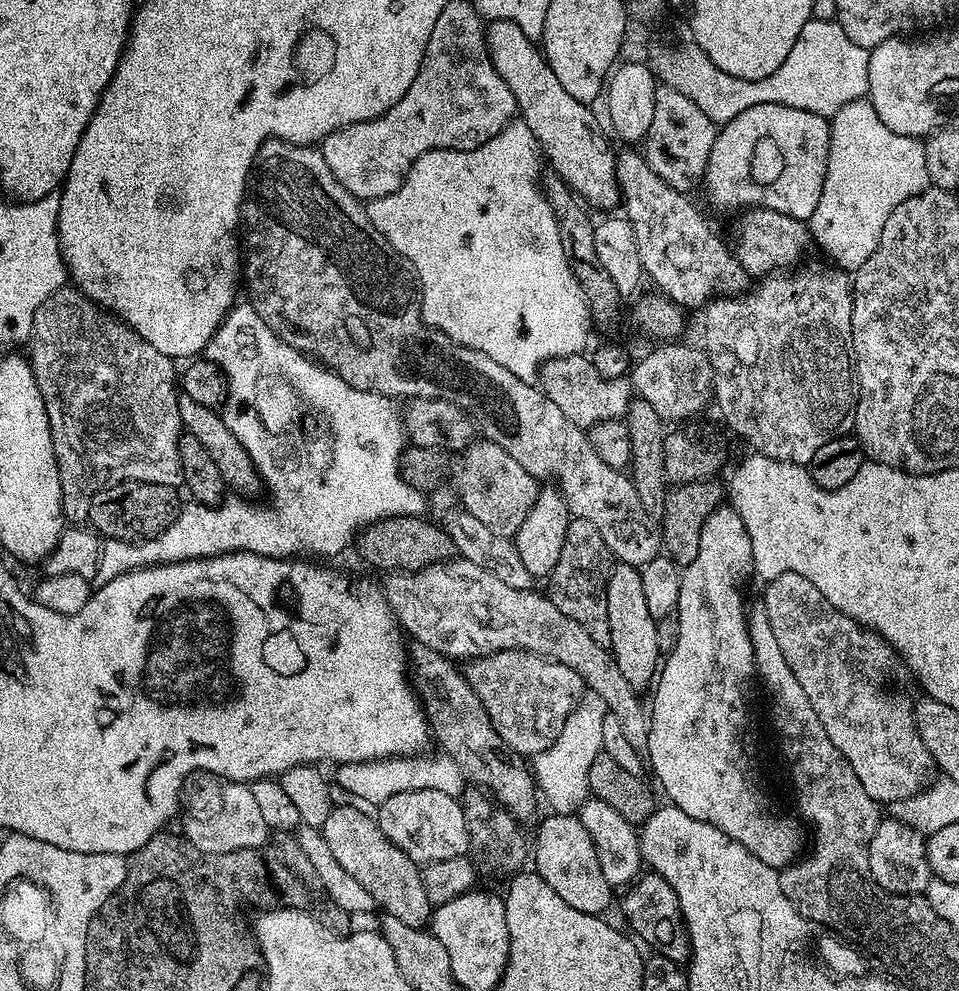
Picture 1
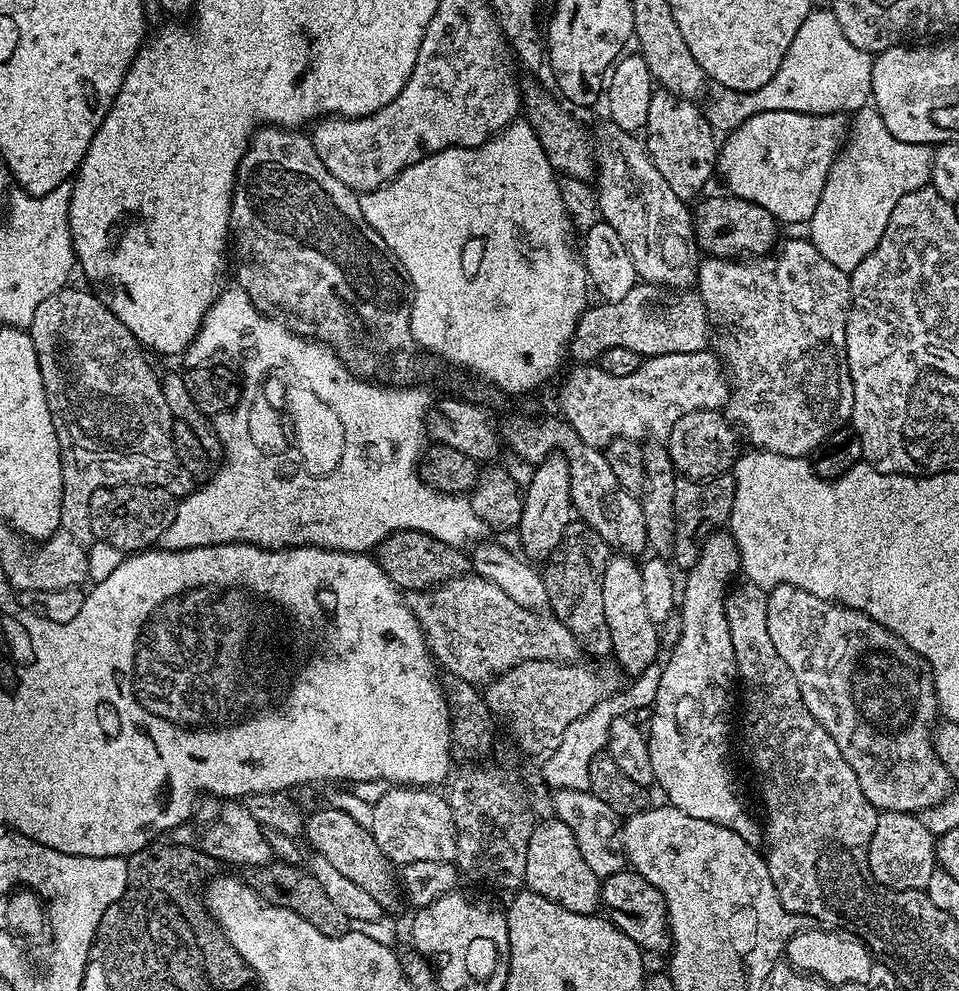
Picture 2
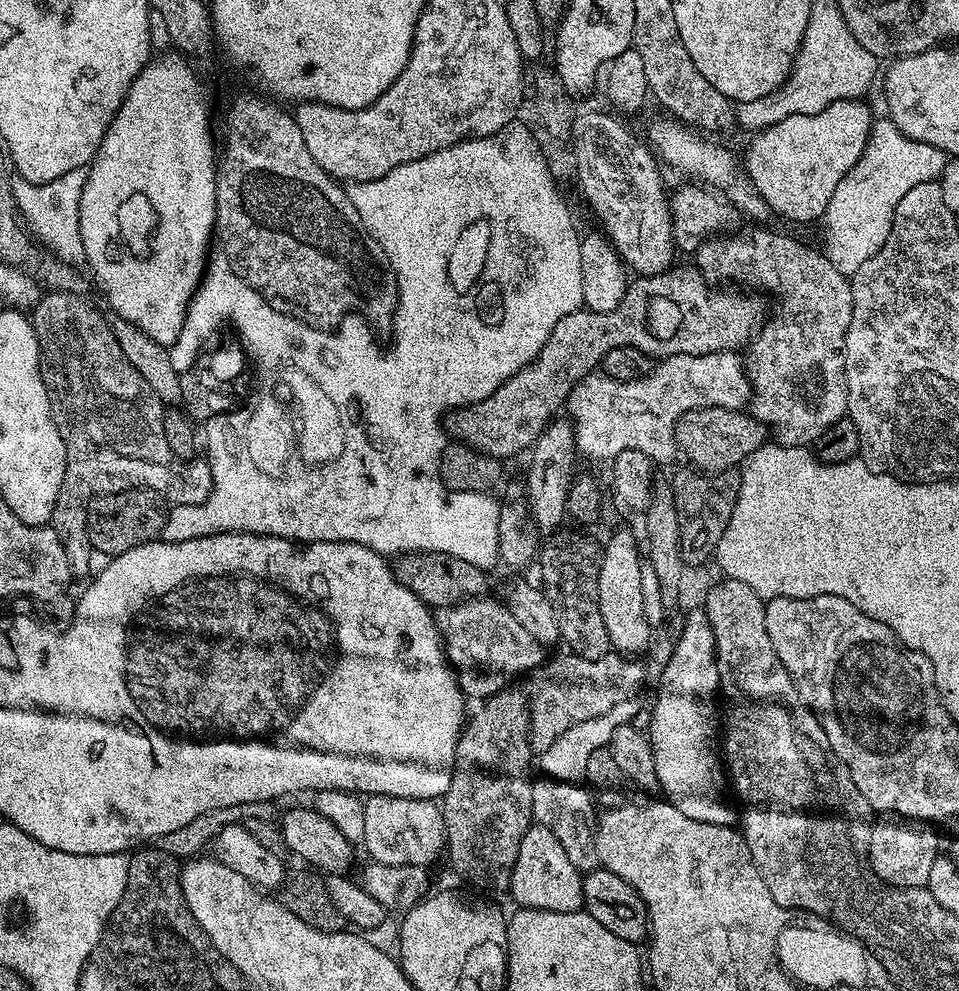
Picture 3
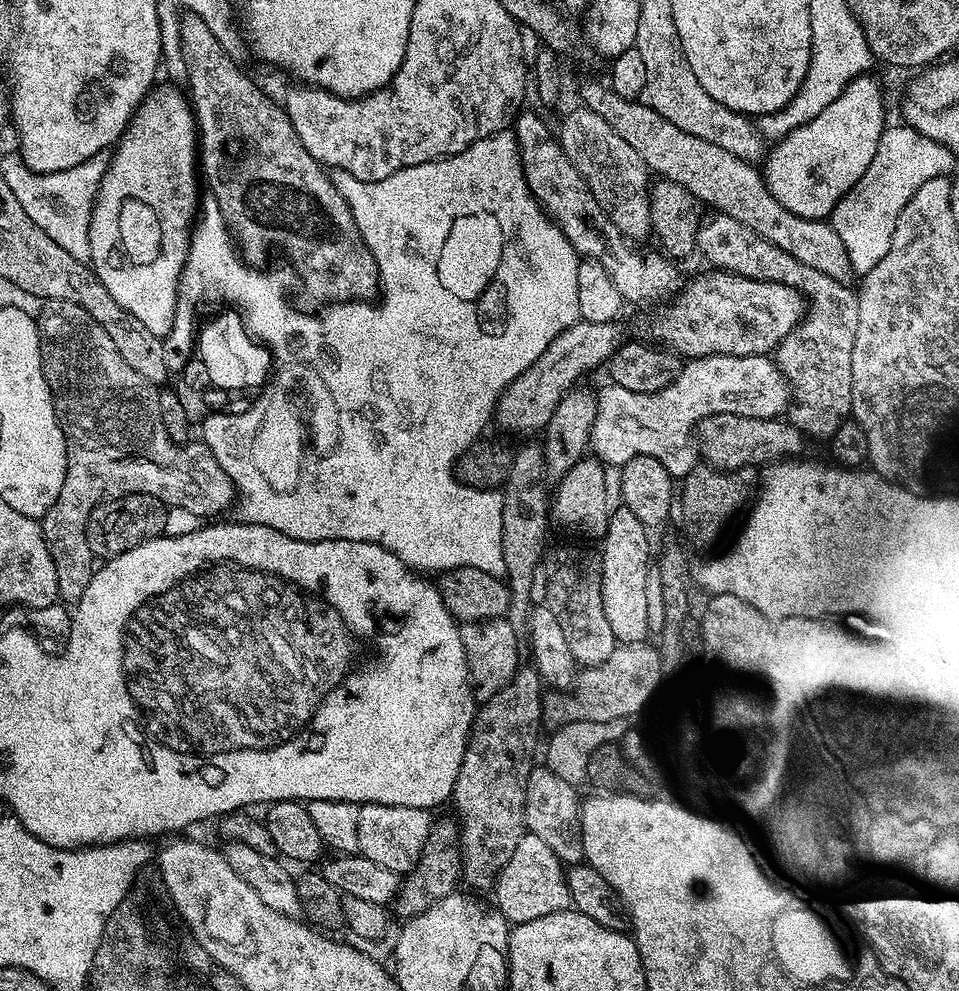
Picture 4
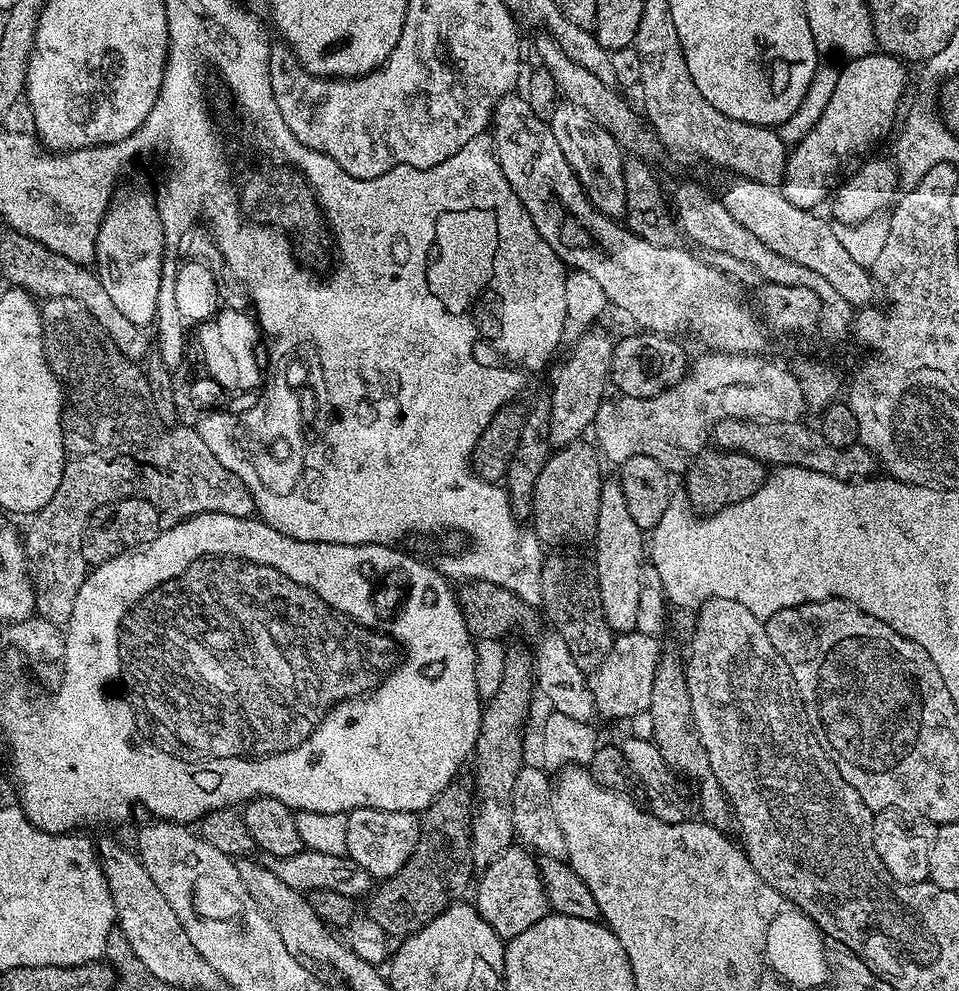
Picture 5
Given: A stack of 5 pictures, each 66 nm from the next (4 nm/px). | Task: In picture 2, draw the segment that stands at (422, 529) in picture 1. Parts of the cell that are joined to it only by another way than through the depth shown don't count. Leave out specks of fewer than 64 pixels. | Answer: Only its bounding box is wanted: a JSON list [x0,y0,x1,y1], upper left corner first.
[374,532,470,590]

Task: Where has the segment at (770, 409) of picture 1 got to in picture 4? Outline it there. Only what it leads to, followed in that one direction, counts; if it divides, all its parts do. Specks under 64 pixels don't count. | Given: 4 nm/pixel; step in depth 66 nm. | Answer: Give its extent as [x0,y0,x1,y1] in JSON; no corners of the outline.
[694,214,858,437]

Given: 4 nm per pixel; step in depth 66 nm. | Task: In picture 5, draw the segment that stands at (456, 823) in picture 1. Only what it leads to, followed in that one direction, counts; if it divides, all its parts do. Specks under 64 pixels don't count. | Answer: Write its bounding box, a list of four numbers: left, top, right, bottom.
[346,808,420,882]

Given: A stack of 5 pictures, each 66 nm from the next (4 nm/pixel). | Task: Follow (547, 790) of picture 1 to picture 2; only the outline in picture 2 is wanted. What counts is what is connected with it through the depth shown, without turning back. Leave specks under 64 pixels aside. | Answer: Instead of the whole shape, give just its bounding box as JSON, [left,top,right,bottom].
[544,663,663,792]

